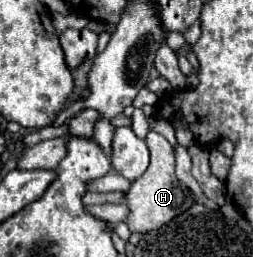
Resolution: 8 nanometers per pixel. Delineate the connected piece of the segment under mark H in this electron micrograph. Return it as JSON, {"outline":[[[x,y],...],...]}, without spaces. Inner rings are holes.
{"outline":[[[150,130],[146,136],[146,144],[150,150],[150,166],[130,186],[130,190],[126,192],[126,200],[124,200],[124,204],[130,208],[126,224],[132,232],[158,230],[166,222],[170,222],[172,218],[182,214],[182,210],[188,210],[194,204],[190,190],[186,190],[186,186],[182,186],[182,182],[178,182],[178,178],[174,174],[174,148],[168,144],[168,140],[162,134]]]}

